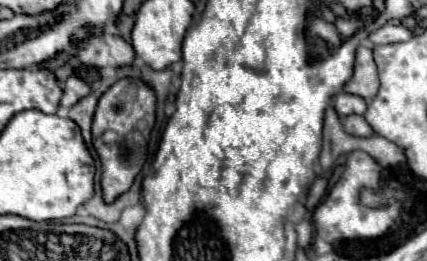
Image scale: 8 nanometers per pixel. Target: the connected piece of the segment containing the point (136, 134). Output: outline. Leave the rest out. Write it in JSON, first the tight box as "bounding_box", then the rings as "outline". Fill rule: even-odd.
{"bounding_box":[92,77,156,203],"outline":[[[122,77],[98,99],[94,125],[92,125],[92,137],[94,137],[92,141],[102,159],[102,191],[106,203],[112,203],[120,193],[132,187],[134,177],[140,173],[146,161],[148,139],[154,121],[156,121],[156,93],[142,79]],[[108,129],[118,133],[118,139],[112,145],[102,141],[102,133]]]}

